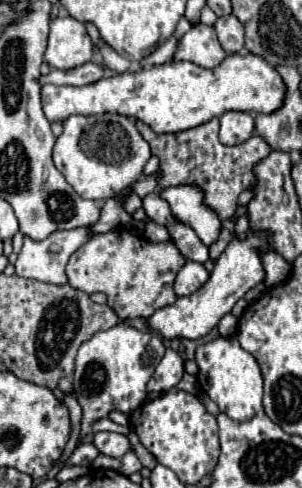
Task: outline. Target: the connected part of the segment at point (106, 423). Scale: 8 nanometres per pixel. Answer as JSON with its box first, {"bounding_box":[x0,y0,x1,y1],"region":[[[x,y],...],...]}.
{"bounding_box":[92,418,130,435],"region":[[[104,418],[95,422],[92,425],[92,431],[93,433],[99,431],[110,431],[110,432],[123,434],[123,435],[128,435],[130,433],[130,427],[118,425],[114,423],[112,420],[110,420],[109,418]]]}

